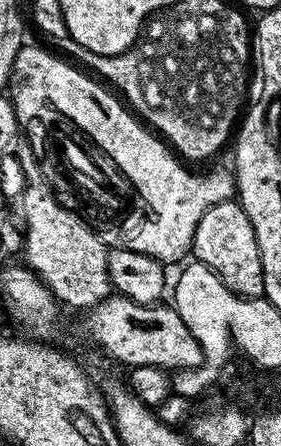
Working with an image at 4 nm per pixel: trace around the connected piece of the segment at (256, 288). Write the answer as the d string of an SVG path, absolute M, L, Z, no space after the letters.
M231 198L212 206L200 218L194 235L192 256L195 261L211 268L237 296L261 297L264 293L264 274L260 262L260 250L252 222L244 214L242 205Z

